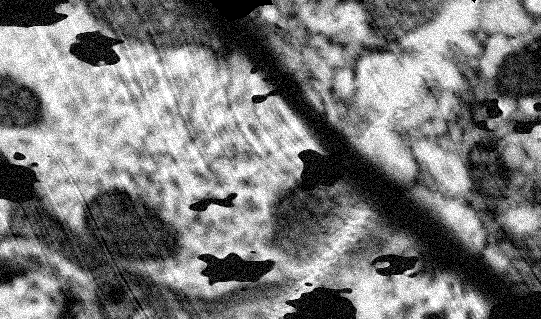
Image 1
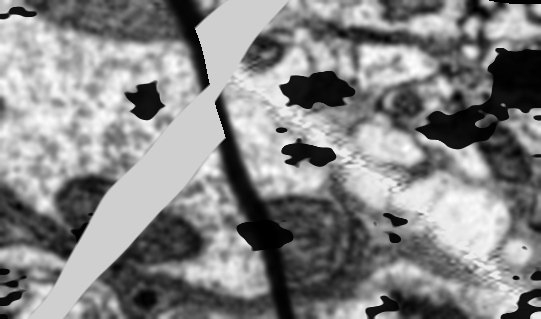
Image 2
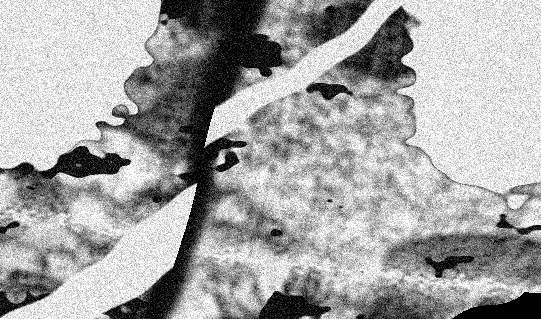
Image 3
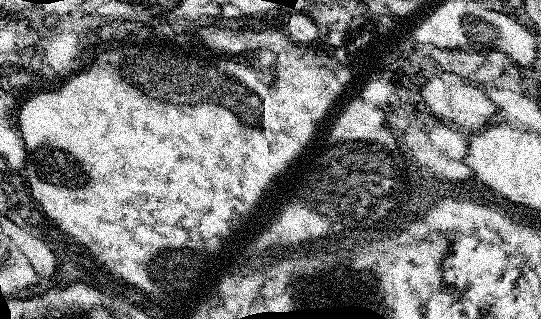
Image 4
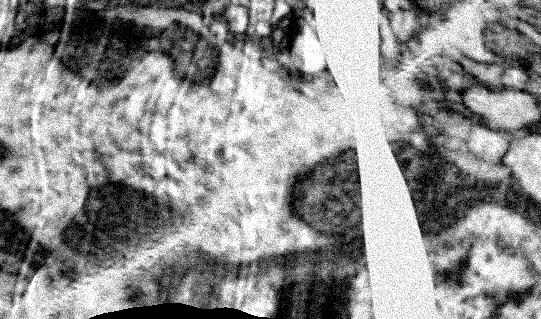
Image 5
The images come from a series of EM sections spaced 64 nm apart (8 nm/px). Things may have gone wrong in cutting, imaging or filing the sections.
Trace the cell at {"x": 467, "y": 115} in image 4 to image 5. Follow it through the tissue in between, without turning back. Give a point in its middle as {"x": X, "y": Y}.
{"x": 511, "y": 110}

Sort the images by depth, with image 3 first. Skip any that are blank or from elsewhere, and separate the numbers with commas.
3, 2, 1, 4, 5

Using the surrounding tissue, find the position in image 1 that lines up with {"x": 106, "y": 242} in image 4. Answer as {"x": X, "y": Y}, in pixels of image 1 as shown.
{"x": 58, "y": 183}

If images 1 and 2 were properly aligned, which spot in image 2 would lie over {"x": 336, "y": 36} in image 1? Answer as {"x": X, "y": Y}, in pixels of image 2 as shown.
{"x": 336, "y": 27}

